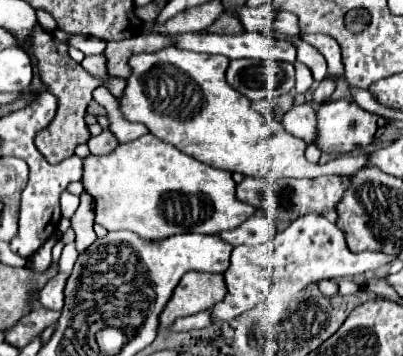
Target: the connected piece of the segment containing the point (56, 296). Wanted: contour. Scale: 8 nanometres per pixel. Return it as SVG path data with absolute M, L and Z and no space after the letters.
M58 273L54 279L50 279L50 283L46 283L46 287L42 287L42 291L40 291L42 307L62 311L66 279L68 279L68 273Z

